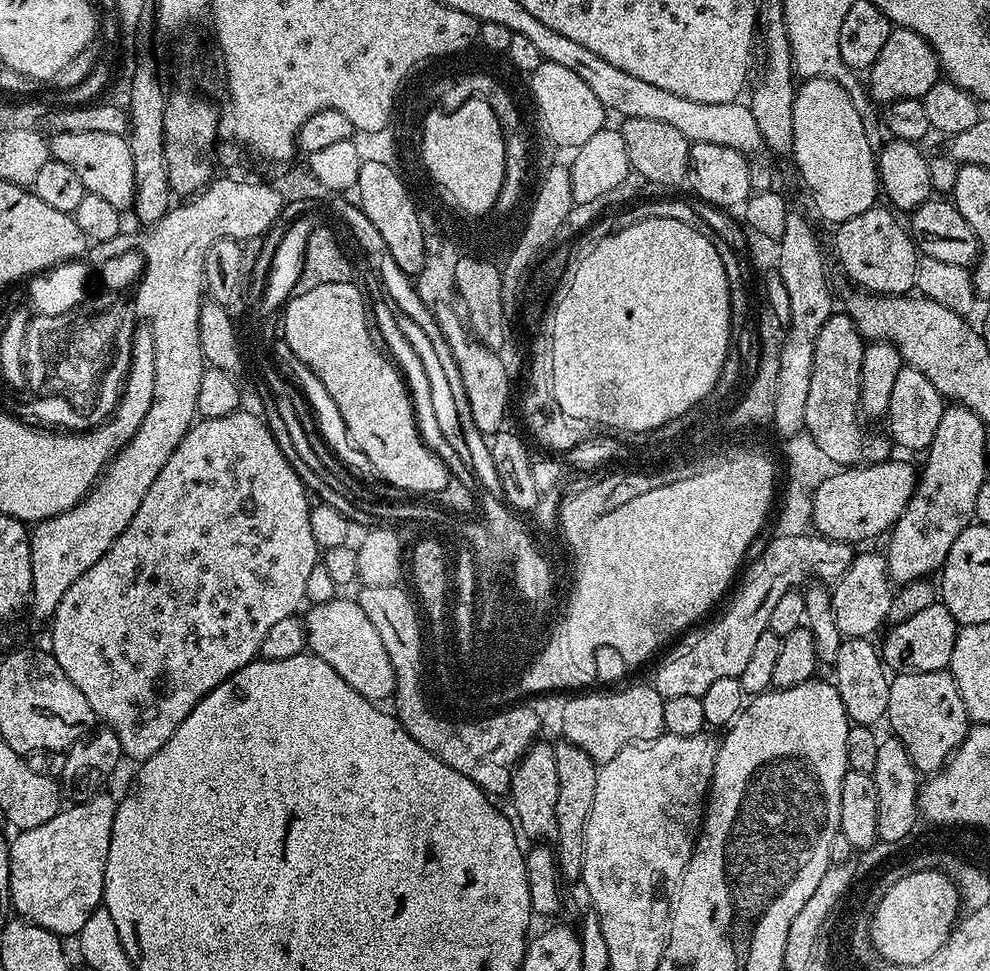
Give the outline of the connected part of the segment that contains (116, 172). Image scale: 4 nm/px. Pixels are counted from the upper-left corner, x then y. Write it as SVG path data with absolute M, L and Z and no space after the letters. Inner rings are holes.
M57 132L50 140L51 159L66 162L78 178L82 178L85 192L98 194L106 198L110 206L121 210L132 207L136 193L134 186L134 158L130 158L130 146L124 136L118 134L72 134Z

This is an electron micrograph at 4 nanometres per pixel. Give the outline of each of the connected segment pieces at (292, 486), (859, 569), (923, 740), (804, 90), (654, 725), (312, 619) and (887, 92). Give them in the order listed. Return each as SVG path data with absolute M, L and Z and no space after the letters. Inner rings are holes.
M237 410L222 418L200 418L193 423L182 442L178 442L170 454L166 466L158 470L158 478L154 478L150 490L146 490L146 498L142 498L142 506L138 506L138 514L134 514L130 526L126 526L110 550L106 550L106 554L102 554L102 558L98 558L98 562L94 562L94 566L90 566L90 570L86 570L86 574L82 574L82 578L78 578L78 582L66 590L66 594L62 594L62 602L58 602L50 621L50 651L58 666L62 666L62 670L66 670L66 678L70 678L70 682L74 682L74 686L86 694L86 702L90 702L96 717L112 728L114 734L118 734L121 753L135 762L149 760L158 754L158 750L166 746L170 734L182 726L190 710L198 706L202 697L260 656L260 647L266 634L270 634L270 629L277 622L282 622L282 618L295 616L301 611L299 608L300 604L305 603L308 575L318 563L318 549L314 533L310 530L310 493L298 478L296 469L286 462L282 450L278 450L268 425L257 413L255 416L252 412L244 411Z
M864 552L853 559L850 570L846 570L846 574L842 574L842 578L836 581L831 589L832 594L832 610L834 618L840 627L841 637L862 636L871 637L871 632L879 633L885 627L888 615L890 614L890 602L894 591L893 581L888 578L888 562L883 555L880 556L876 552Z
M911 670L901 671L891 677L890 686L890 706L886 724L889 724L891 735L897 736L906 746L910 754L912 764L917 773L931 774L943 768L944 761L956 751L956 748L964 740L964 735L970 727L970 717L968 707L962 702L962 694L954 682L951 671L943 672L914 672Z
M810 78L795 89L793 98L794 142L790 153L812 195L812 204L824 220L838 226L862 210L877 207L877 161L873 141L862 126L858 110L846 90L830 78Z
M651 683L636 684L633 688L624 688L621 692L616 690L592 690L586 694L576 694L573 700L564 704L560 712L560 728L564 731L563 739L569 744L586 750L586 754L597 765L610 762L618 750L622 750L627 744L657 740L665 735L662 722L662 706L664 697L658 694L658 690Z
M337 598L325 604L314 604L307 609L308 616L303 617L304 632L308 635L307 651L322 658L351 688L358 690L368 700L384 702L396 691L394 666L390 666L390 654L374 630L374 622L362 614L355 599Z
M893 27L890 38L886 38L886 46L882 46L878 58L874 58L872 67L867 69L866 76L868 76L866 88L873 101L877 105L887 106L893 104L895 100L921 99L926 94L926 90L930 90L930 86L934 86L937 80L941 79L942 69L940 59L936 57L936 51L929 46L926 38L922 38L917 32L909 28Z

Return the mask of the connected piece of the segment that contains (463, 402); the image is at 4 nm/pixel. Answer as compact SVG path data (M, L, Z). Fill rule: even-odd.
M340 198L336 204L336 212L340 215L340 220L344 224L348 224L348 228L352 231L352 236L369 252L370 255L376 256L376 272L380 275L380 280L384 283L384 292L389 301L394 305L395 311L402 314L405 312L414 323L420 327L420 332L426 339L432 343L432 352L436 355L434 360L435 367L440 368L446 373L446 378L450 382L450 391L454 398L456 409L458 409L458 422L462 422L462 435L466 437L466 456L473 465L484 464L484 466L492 463L492 450L490 440L487 435L484 435L482 430L478 428L474 422L473 411L470 410L469 399L466 396L466 389L462 386L462 377L459 374L458 363L455 362L454 354L451 353L450 345L446 342L446 338L442 336L442 330L439 329L439 324L435 320L434 314L430 308L423 302L419 296L419 290L416 288L413 277L408 276L398 266L398 262L394 262L394 258L388 253L386 242L382 242L382 234L378 234L374 222L370 222L370 218L366 218L366 214L360 209L359 203L352 204L348 198Z

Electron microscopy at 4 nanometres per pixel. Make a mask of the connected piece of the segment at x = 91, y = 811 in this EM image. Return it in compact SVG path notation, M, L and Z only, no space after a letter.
M97 794L89 800L80 800L76 802L73 808L68 806L61 807L60 813L54 818L50 818L50 822L42 822L42 826L34 826L33 828L25 828L15 833L16 837L11 837L8 849L10 850L10 908L17 917L28 920L31 924L42 926L46 930L50 930L54 935L61 938L75 937L82 930L91 915L101 907L104 899L104 859L108 856L110 850L110 834L114 826L114 814L116 813L117 797L104 796L105 794Z

